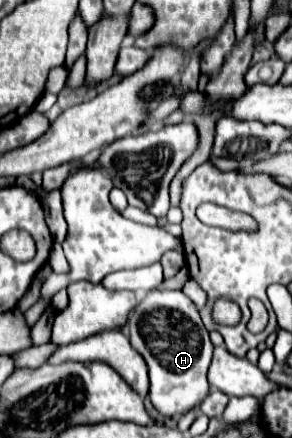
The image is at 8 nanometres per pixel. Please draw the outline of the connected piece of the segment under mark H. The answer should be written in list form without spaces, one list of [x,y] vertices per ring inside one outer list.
[[[149,291],[129,313],[127,327],[131,345],[143,355],[149,367],[149,397],[161,415],[181,417],[185,411],[193,409],[207,397],[207,369],[211,365],[213,345],[195,305],[189,297],[183,295],[183,291]]]

